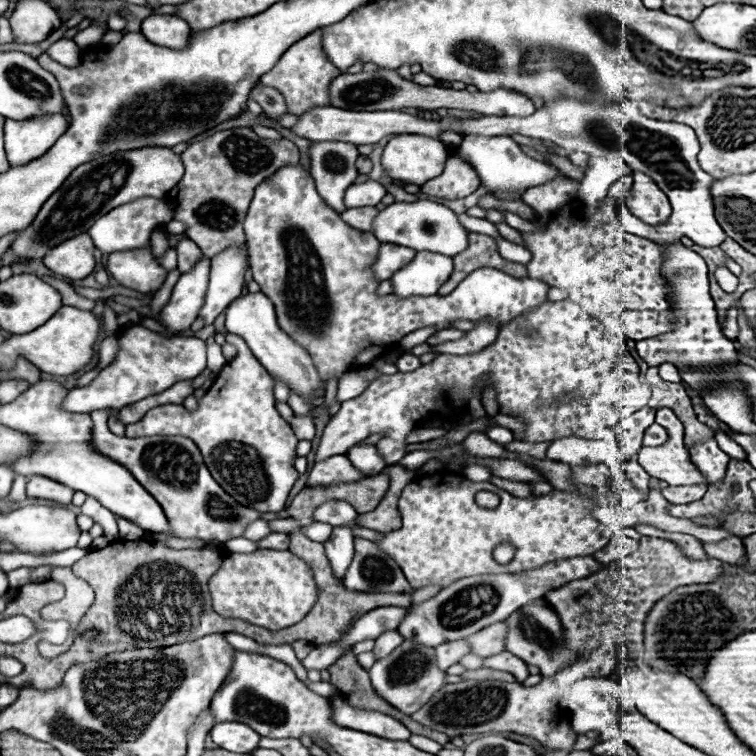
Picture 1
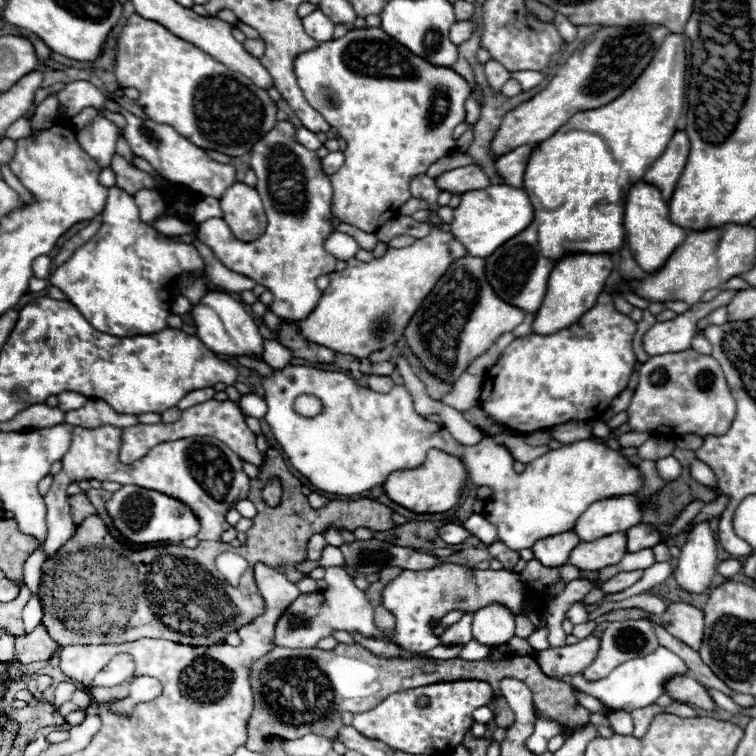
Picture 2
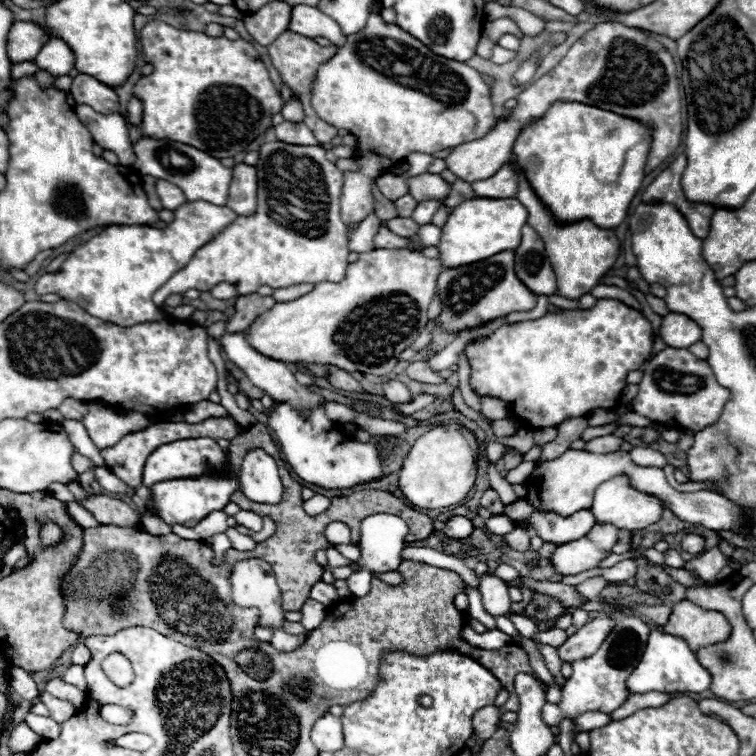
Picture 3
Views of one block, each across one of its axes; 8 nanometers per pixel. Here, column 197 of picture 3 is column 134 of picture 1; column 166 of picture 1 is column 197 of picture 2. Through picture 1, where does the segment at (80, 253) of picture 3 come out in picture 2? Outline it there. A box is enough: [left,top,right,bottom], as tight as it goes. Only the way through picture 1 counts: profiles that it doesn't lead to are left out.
[192,196,222,222]

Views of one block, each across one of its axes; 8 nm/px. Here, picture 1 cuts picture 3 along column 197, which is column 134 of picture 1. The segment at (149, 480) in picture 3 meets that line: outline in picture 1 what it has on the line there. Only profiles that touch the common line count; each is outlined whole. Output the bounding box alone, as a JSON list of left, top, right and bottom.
[90,410,262,542]

